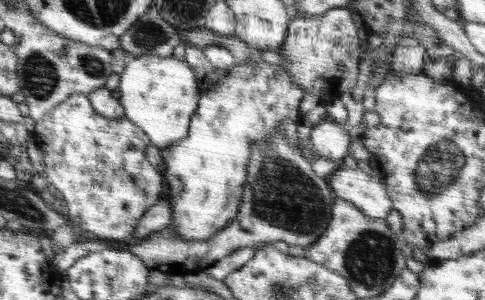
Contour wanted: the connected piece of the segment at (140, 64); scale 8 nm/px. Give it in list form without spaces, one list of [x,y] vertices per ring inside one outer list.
[[[140,55],[128,59],[124,71],[120,74],[120,104],[124,107],[124,118],[134,123],[148,135],[150,142],[158,148],[167,148],[185,140],[189,133],[192,117],[198,109],[200,88],[194,71],[180,59],[154,55]]]

